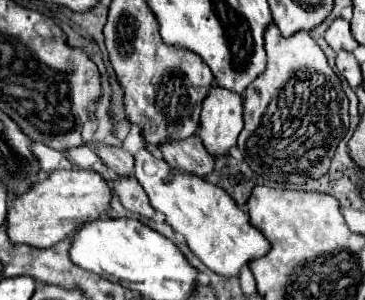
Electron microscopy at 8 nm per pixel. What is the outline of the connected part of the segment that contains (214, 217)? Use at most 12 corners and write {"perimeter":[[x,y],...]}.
{"perimeter":[[145,149],[135,177],[213,273],[235,277],[267,237],[221,187]]}

